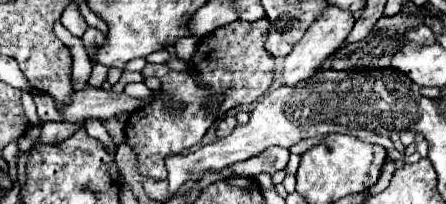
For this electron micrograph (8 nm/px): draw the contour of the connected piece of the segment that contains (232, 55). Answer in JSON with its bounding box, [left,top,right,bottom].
[125,18,275,180]

